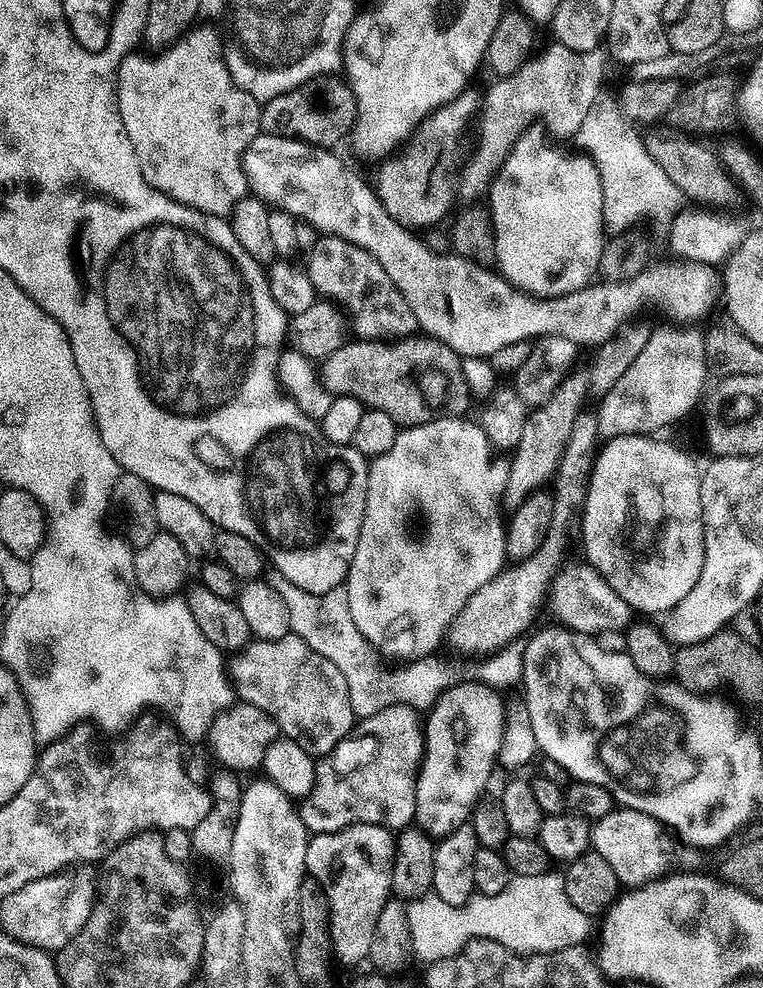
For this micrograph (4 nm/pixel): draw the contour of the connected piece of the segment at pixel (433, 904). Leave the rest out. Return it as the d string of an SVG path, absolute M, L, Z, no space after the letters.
M550 870L550 912L546 908L532 904L532 908L526 908L524 904L524 888L511 888L508 884L502 894L494 896L482 896L476 894L469 902L461 908L451 908L446 902L442 902L435 894L415 897L407 905L406 922L410 924L410 934L412 935L412 951L417 957L421 956L424 962L432 959L442 958L444 952L451 952L457 955L456 945L461 941L468 944L473 940L493 940L496 944L501 944L504 948L509 948L512 954L517 957L525 958L536 955L537 952L560 952L563 948L572 948L583 945L584 939L588 936L588 931L593 931L593 921L570 898L566 898L564 889L564 878L559 871Z

